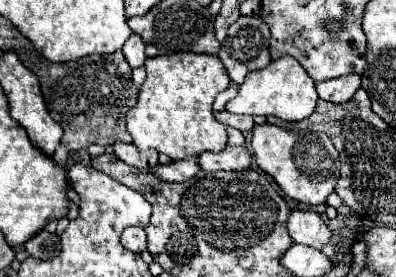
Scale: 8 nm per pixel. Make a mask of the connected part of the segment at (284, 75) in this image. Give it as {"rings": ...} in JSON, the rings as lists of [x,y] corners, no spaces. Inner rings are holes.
{"rings":[[[285,55],[277,61],[271,61],[265,69],[247,73],[243,85],[239,87],[237,97],[233,97],[225,109],[229,113],[239,115],[273,115],[283,121],[301,121],[307,119],[317,103],[317,91],[315,81],[309,77],[309,73],[299,65],[297,59]]]}

